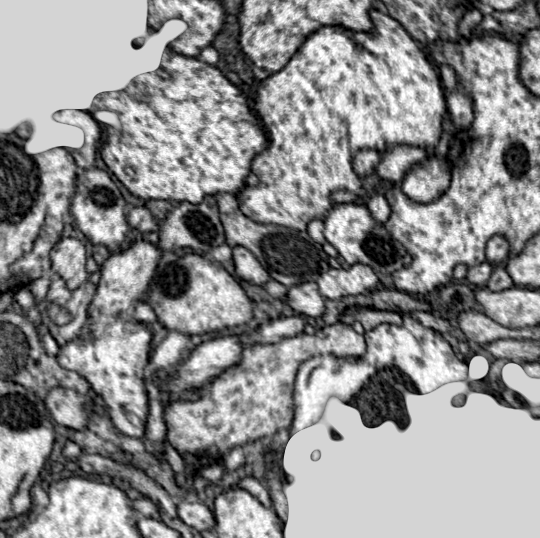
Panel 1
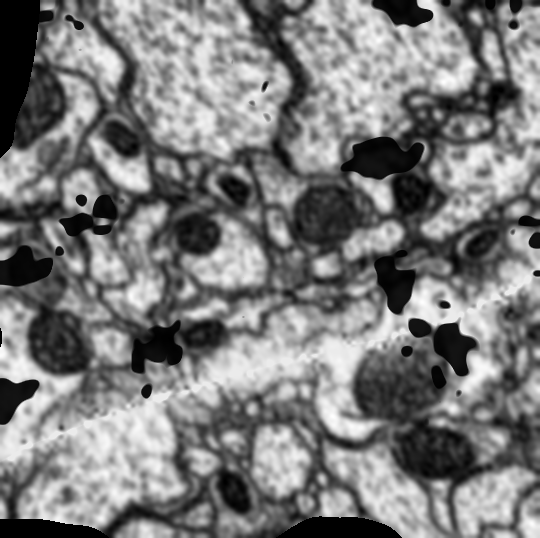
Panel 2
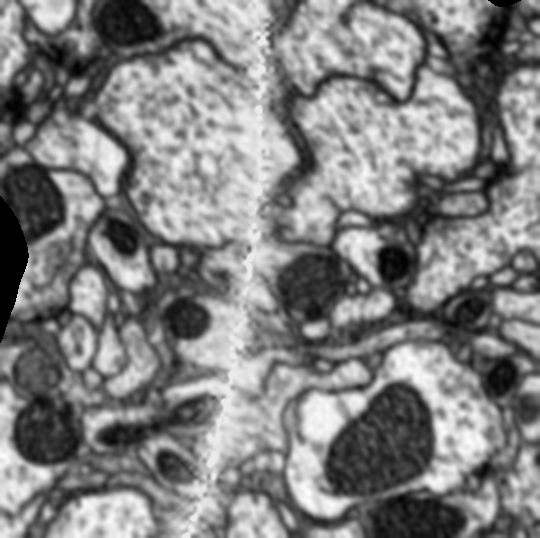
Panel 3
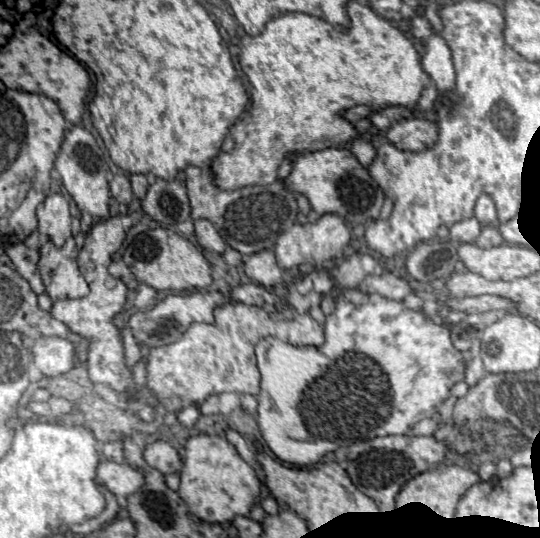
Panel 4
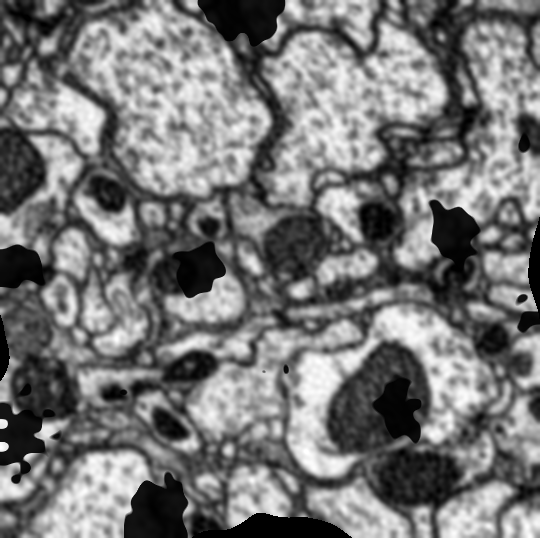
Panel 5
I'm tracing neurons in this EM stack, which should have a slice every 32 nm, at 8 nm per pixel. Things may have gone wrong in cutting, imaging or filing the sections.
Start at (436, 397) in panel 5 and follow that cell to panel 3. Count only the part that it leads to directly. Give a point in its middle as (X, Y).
(418, 423)

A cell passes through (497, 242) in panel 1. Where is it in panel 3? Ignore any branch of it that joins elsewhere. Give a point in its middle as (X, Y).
(523, 261)

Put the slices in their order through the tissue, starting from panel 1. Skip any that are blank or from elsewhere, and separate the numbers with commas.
1, 4, 2, 5, 3

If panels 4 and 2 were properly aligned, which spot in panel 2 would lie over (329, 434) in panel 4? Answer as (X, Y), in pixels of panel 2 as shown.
(383, 408)

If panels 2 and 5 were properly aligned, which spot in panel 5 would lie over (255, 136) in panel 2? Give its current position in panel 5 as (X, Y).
(232, 172)

